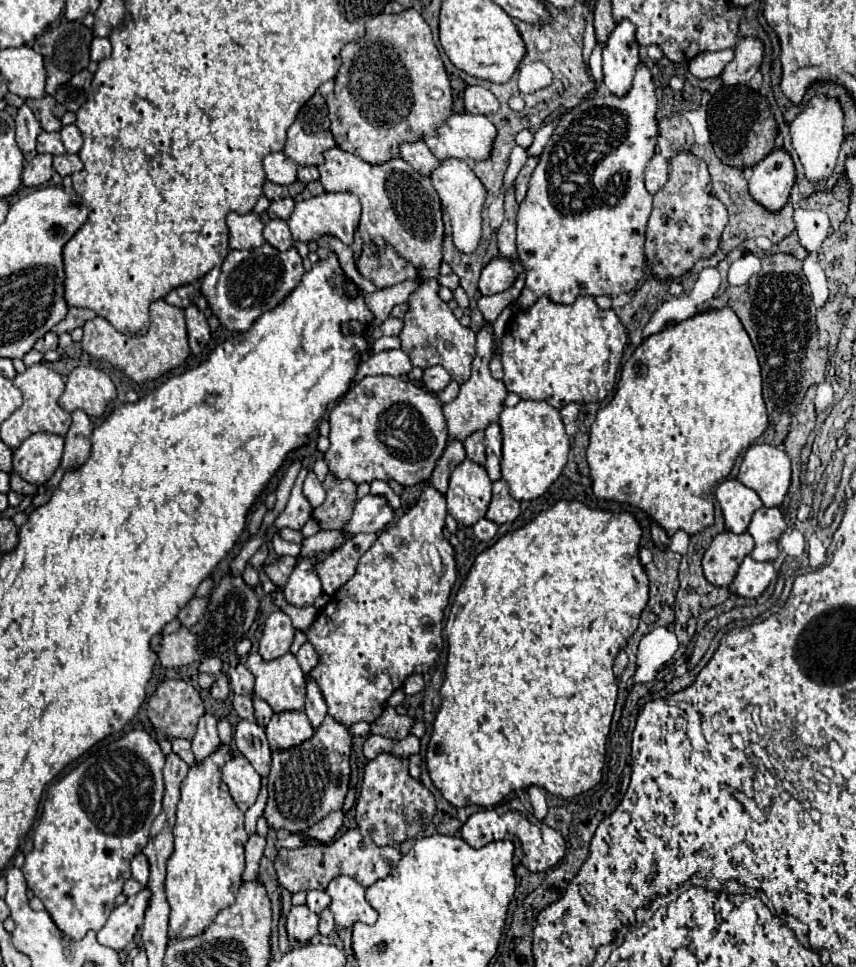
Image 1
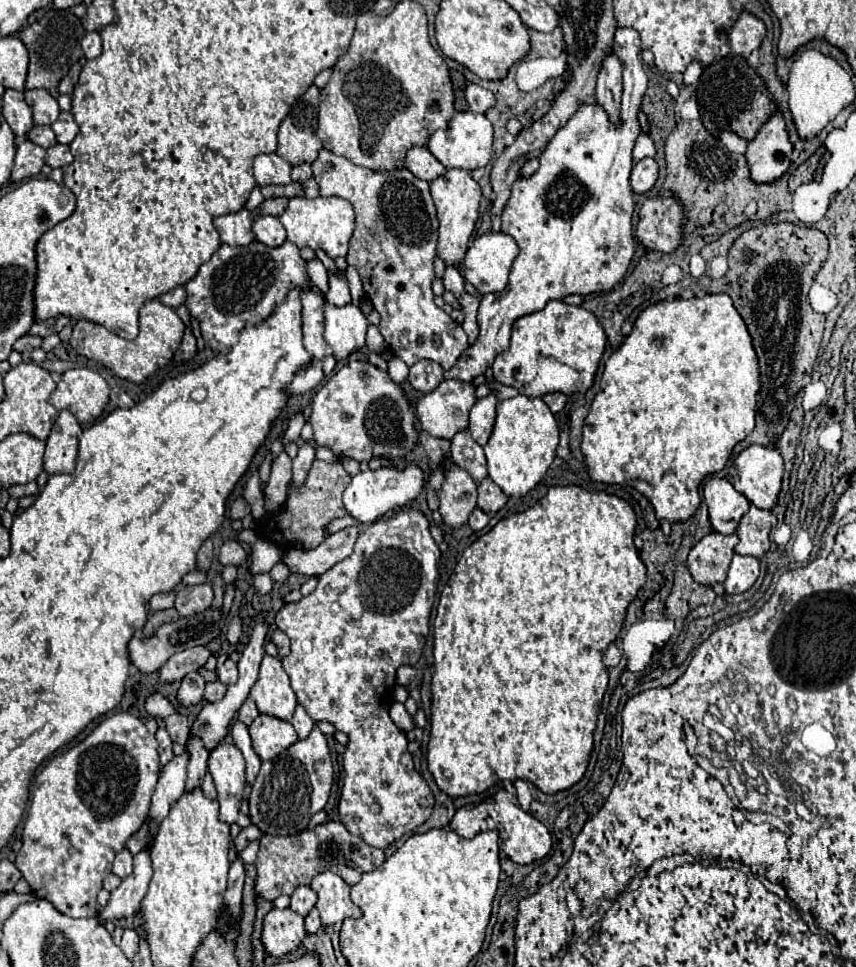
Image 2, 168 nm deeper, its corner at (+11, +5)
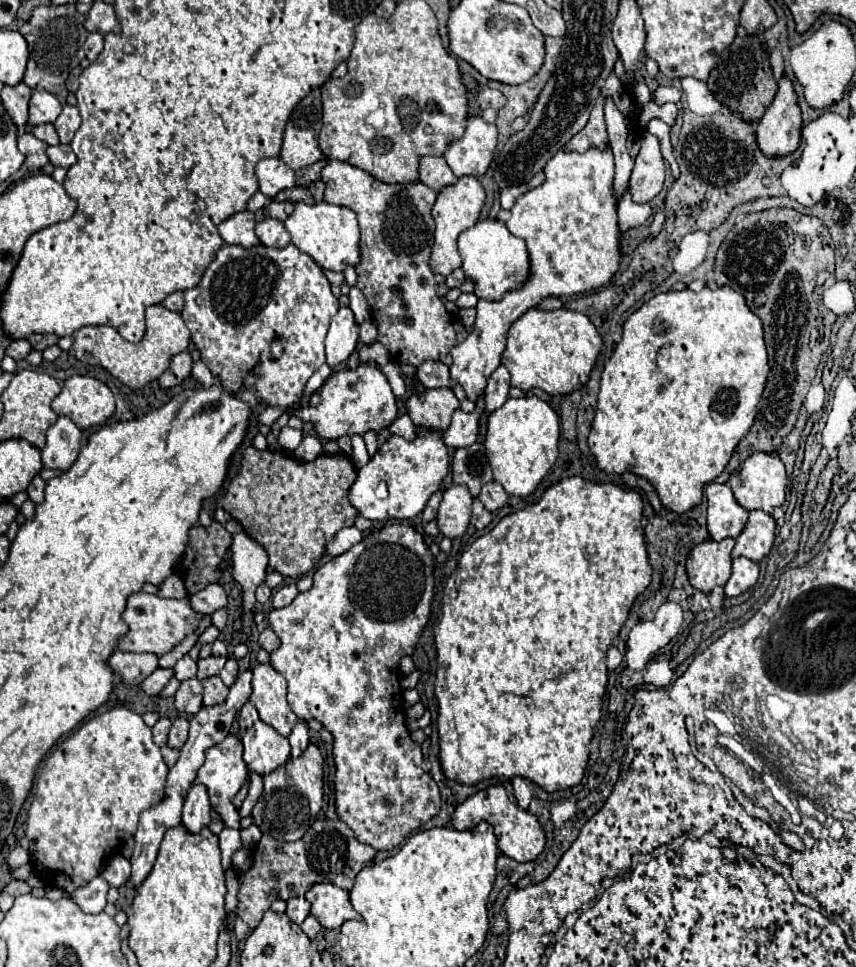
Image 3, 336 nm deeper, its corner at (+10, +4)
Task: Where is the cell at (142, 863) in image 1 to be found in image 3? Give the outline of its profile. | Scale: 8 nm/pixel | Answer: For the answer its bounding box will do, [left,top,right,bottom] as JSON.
[101,856,131,888]

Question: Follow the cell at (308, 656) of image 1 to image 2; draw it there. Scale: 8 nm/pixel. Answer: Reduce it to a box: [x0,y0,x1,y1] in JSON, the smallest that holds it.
[272,629,290,657]

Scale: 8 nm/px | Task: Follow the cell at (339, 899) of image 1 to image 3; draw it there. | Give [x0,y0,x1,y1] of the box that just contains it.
[305,884,359,930]

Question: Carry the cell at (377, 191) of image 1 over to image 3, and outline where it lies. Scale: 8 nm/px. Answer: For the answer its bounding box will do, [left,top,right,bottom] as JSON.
[321,160,467,366]

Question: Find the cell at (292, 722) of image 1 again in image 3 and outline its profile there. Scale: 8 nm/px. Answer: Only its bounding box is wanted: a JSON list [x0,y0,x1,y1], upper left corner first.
[241,720,291,776]

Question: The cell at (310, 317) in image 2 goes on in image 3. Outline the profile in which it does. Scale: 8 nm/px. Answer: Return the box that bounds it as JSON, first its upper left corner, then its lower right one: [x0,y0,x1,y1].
[181,244,339,410]

